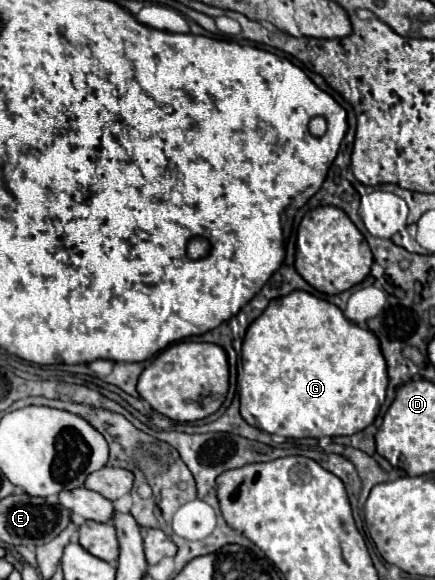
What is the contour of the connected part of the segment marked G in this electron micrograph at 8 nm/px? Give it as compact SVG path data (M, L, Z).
M302 290L268 304L262 316L250 324L243 338L241 357L242 371L237 374L240 414L250 426L270 434L284 438L356 434L374 422L386 399L387 364L378 338L370 330L348 322L338 306Z

